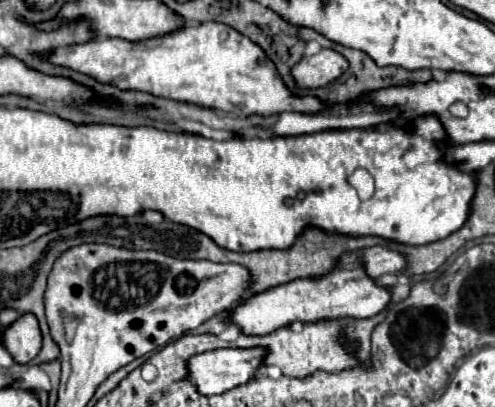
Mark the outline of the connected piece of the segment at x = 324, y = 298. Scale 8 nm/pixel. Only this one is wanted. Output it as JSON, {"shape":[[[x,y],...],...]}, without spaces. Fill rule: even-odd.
{"shape":[[[363,264],[335,268],[321,280],[293,280],[281,286],[275,286],[267,292],[255,294],[243,300],[235,310],[231,310],[231,322],[235,322],[245,334],[269,334],[281,326],[287,326],[295,320],[317,322],[323,318],[337,316],[355,316],[369,318],[379,314],[391,302],[391,290],[381,286],[371,278]]]}

